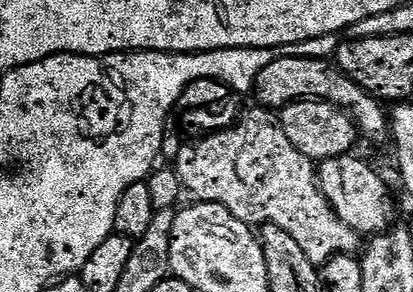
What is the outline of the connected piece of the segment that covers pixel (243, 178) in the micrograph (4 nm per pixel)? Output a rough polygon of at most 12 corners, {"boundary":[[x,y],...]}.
{"boundary":[[259,106],[176,156],[183,191],[322,265],[359,253]]}

